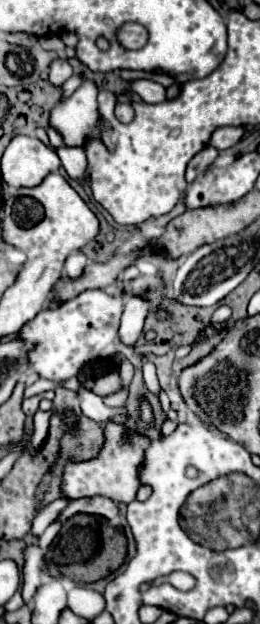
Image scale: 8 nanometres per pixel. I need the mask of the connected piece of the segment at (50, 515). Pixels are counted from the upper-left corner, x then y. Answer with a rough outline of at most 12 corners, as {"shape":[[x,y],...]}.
{"shape":[[58,498],[34,518],[30,536],[42,536],[70,500]]}

